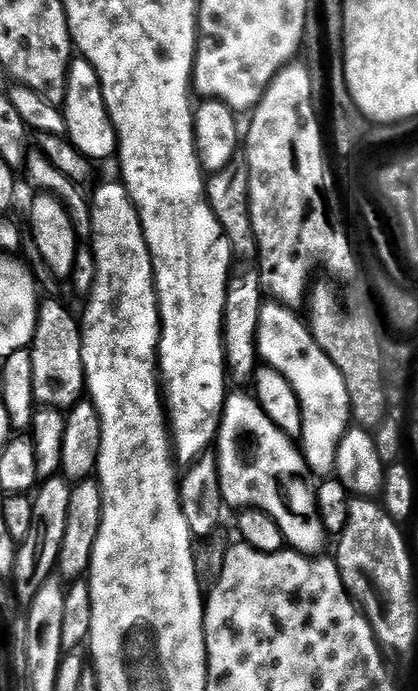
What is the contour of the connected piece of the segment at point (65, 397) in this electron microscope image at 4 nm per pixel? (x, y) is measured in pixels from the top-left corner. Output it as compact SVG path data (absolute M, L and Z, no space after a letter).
M46 299L37 310L36 329L30 345L32 361L34 362L34 398L41 409L71 410L75 404L81 403L85 395L84 367L82 366L80 350L80 332L77 317L71 316L56 300Z

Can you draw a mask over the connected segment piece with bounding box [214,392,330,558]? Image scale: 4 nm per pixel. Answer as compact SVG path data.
M236 392L227 397L224 402L224 414L220 417L218 435L214 441L214 451L218 470L220 471L220 489L225 505L229 509L249 510L256 509L265 512L278 522L278 530L282 530L284 543L289 549L295 550L309 558L316 558L330 543L327 530L322 526L322 518L318 514L316 493L313 485L304 481L304 476L309 475L308 463L304 460L304 453L298 447L297 441L287 436L262 410L255 395Z

